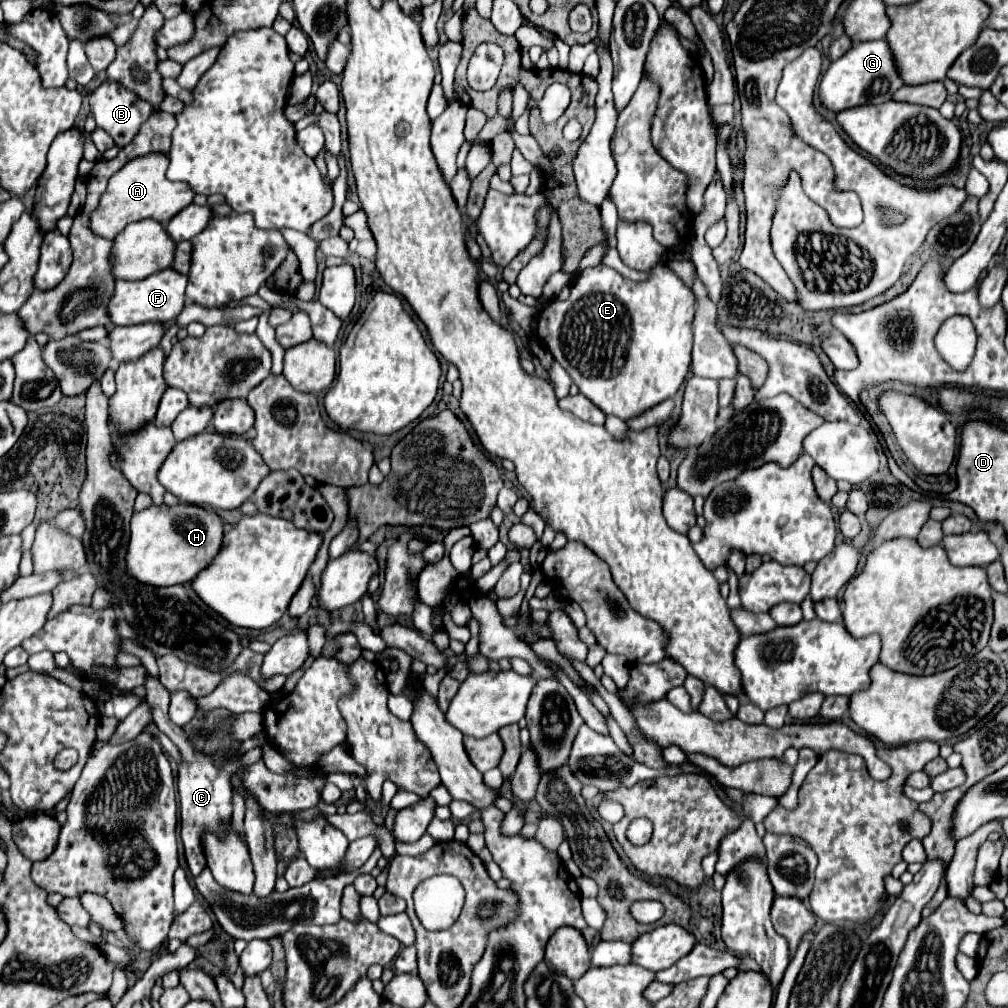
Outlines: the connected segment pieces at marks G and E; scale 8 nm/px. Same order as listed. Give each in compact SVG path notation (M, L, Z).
M871 40L871 42L859 42L845 56L831 62L831 66L823 72L819 84L819 96L827 110L841 112L845 108L853 108L861 104L887 102L901 86L903 86L903 78L899 74L895 56L887 40Z
M663 264L655 266L651 270L651 278L647 282L631 282L623 276L619 276L613 268L607 268L607 266L593 266L593 268L585 268L577 282L571 286L571 296L565 300L565 302L559 302L559 300L553 300L549 302L541 314L539 314L539 328L537 328L537 336L545 342L545 346L549 348L549 352L553 354L553 358L567 370L567 374L573 378L573 382L579 386L579 392L583 396L587 396L605 416L619 416L621 420L631 420L647 410L651 410L653 406L661 404L663 400L667 398L673 398L677 394L677 390L681 388L681 384L685 382L687 378L687 372L689 372L689 364L691 364L691 348L693 348L693 332L691 332L691 322L693 322L693 316L695 316L695 294Z

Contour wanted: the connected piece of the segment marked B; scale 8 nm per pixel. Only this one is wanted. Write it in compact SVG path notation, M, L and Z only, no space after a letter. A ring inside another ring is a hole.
M103 82L89 98L91 114L119 148L131 144L139 128L155 112L151 104L135 92L115 82Z

